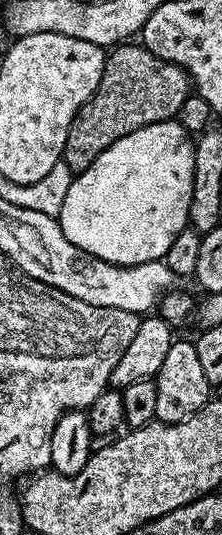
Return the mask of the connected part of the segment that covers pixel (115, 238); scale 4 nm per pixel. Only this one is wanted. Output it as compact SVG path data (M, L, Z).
M176 119L134 129L134 133L114 141L114 145L106 149L106 153L98 153L96 160L73 178L58 216L62 233L66 233L68 240L87 255L119 267L133 267L155 259L163 260L174 237L178 237L178 233L189 226L195 152L193 136L188 136L183 125Z

